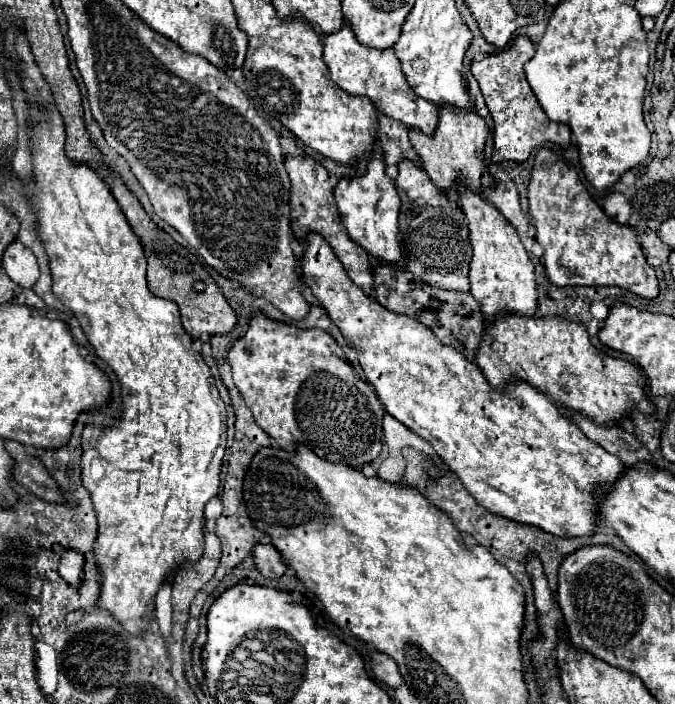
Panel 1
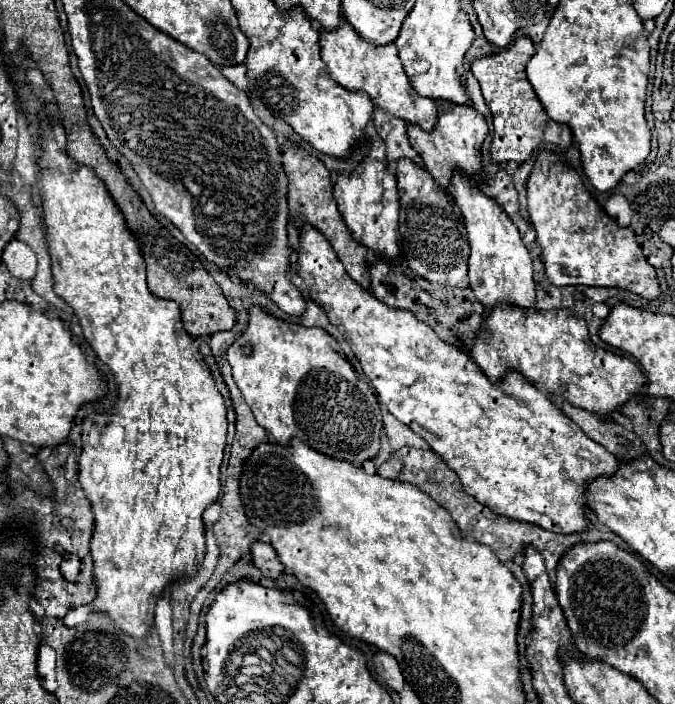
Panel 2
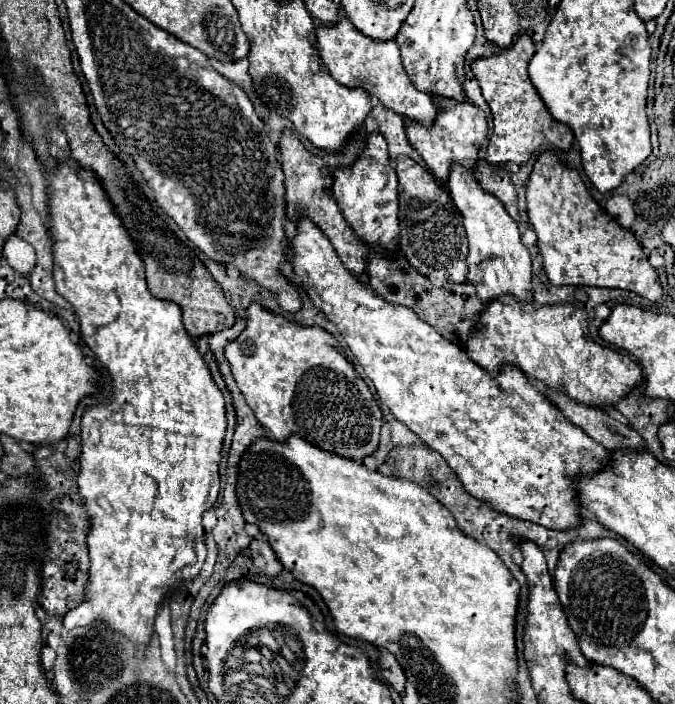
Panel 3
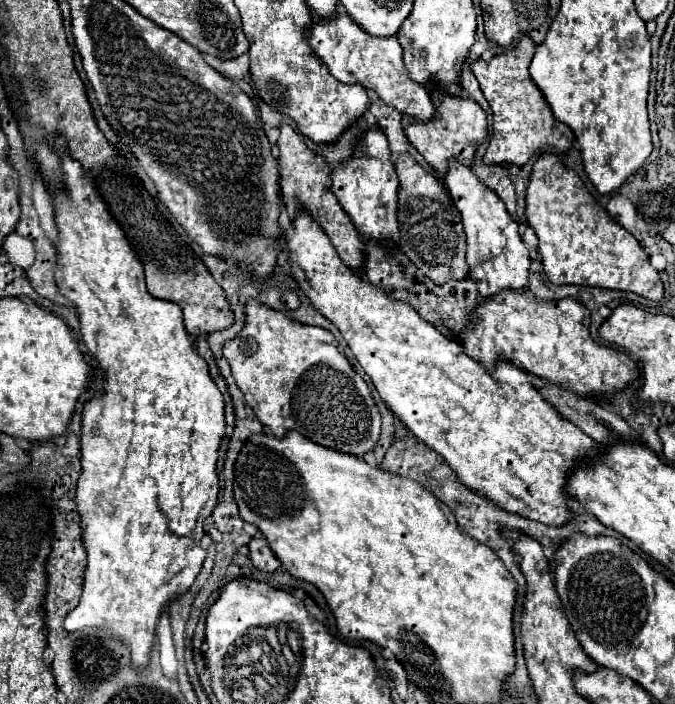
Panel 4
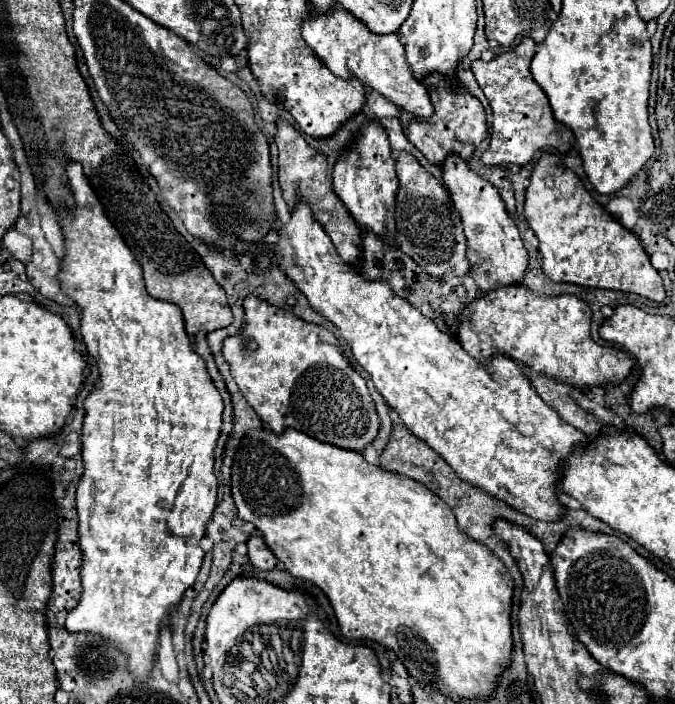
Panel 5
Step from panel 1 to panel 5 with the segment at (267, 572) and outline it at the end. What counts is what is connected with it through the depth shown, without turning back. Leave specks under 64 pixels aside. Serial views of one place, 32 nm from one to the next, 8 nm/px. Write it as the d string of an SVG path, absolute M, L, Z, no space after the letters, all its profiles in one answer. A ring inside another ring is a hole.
M252 536L248 540L248 558L258 570L274 570L278 560L272 550L266 546L262 536Z

